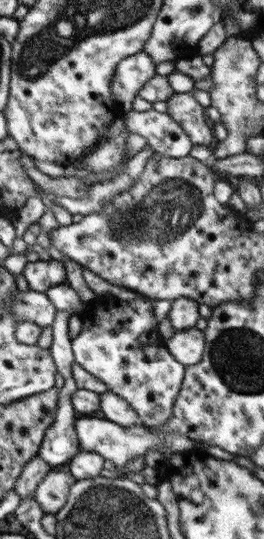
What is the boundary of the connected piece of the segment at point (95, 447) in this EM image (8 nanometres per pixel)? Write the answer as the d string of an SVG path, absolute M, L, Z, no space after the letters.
M80 416L75 419L75 432L79 436L79 451L99 454L103 459L114 462L115 467L124 466L127 462L145 455L148 450L155 449L159 452L172 450L175 453L196 452L195 440L183 436L183 434L163 434L163 432L151 432L147 426L121 426L109 419L99 417Z

